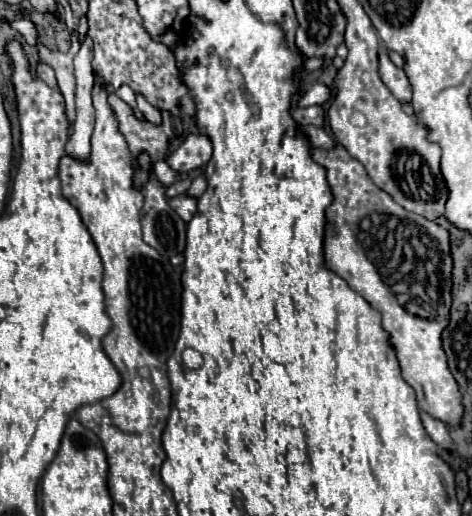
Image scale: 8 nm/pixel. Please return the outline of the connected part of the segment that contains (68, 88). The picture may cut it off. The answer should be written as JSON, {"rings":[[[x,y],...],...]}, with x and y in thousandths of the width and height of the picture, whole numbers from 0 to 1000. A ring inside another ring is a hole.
{"rings":[[[150,66],[150,93],[144,103],[123,103],[123,99],[106,99],[97,91],[81,91],[81,107],[93,122],[102,122],[114,138],[119,138],[119,153],[123,153],[123,169],[140,192],[140,231],[153,242],[157,227],[161,227],[161,211],[157,211],[157,126],[155,114],[169,95],[167,76],[161,66]]]}

